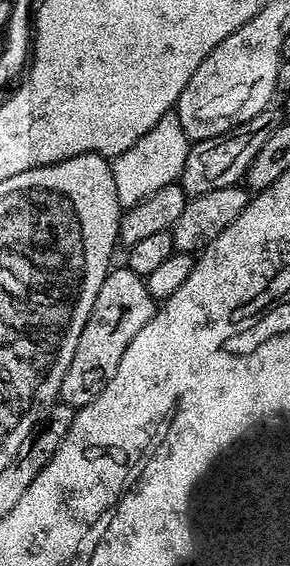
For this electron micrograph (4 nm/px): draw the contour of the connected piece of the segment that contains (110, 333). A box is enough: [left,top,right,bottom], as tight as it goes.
[58,266,157,410]

